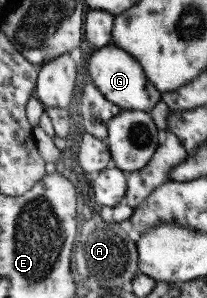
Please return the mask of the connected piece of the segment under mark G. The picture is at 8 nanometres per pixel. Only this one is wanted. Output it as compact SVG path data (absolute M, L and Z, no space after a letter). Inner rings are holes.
M110 43L87 57L87 70L92 84L108 102L126 110L149 111L160 98L159 93L143 73L140 63L121 48Z

